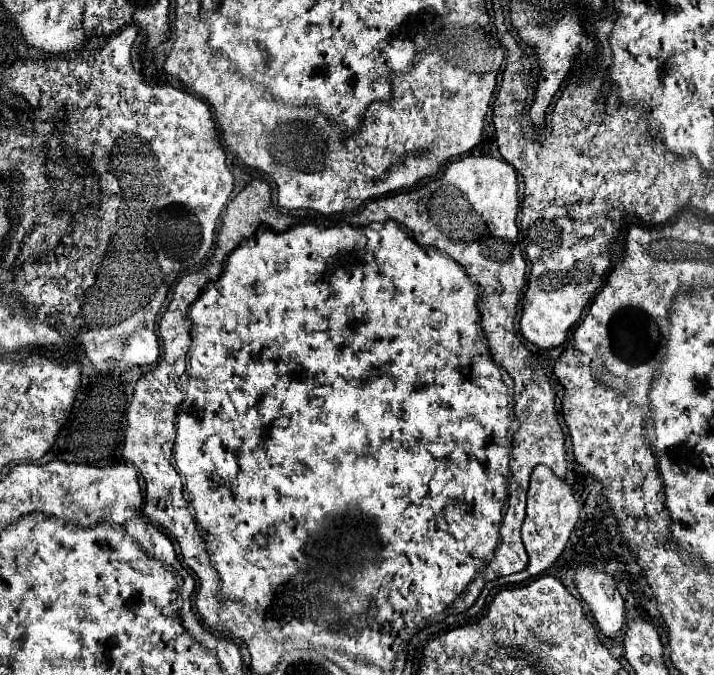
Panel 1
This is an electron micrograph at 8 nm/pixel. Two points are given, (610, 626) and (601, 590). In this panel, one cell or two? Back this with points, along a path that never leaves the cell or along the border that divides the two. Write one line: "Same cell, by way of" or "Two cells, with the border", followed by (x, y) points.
Same cell, by way of (602, 608)

